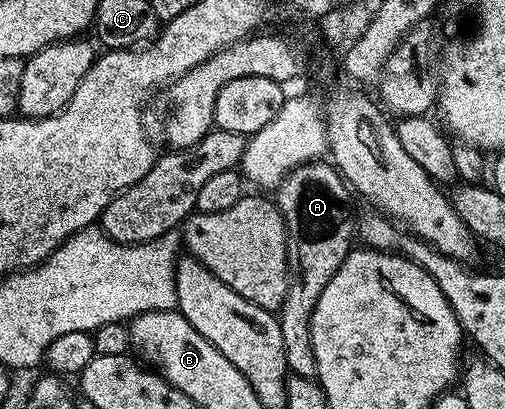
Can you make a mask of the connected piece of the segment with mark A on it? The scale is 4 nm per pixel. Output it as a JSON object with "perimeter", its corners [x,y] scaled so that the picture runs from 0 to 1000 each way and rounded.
{"perimeter":[[[640,389],[614,394],[582,413],[541,472],[541,489],[564,545],[568,645],[580,670],[572,687],[580,724],[560,738],[549,773],[556,829],[564,839],[564,888],[576,912],[598,922],[622,924],[628,907],[616,826],[620,751],[636,711],[644,711],[644,692],[651,692],[651,682],[667,672],[667,653],[683,643],[699,606],[695,482],[699,484],[697,465],[669,413]]]}

